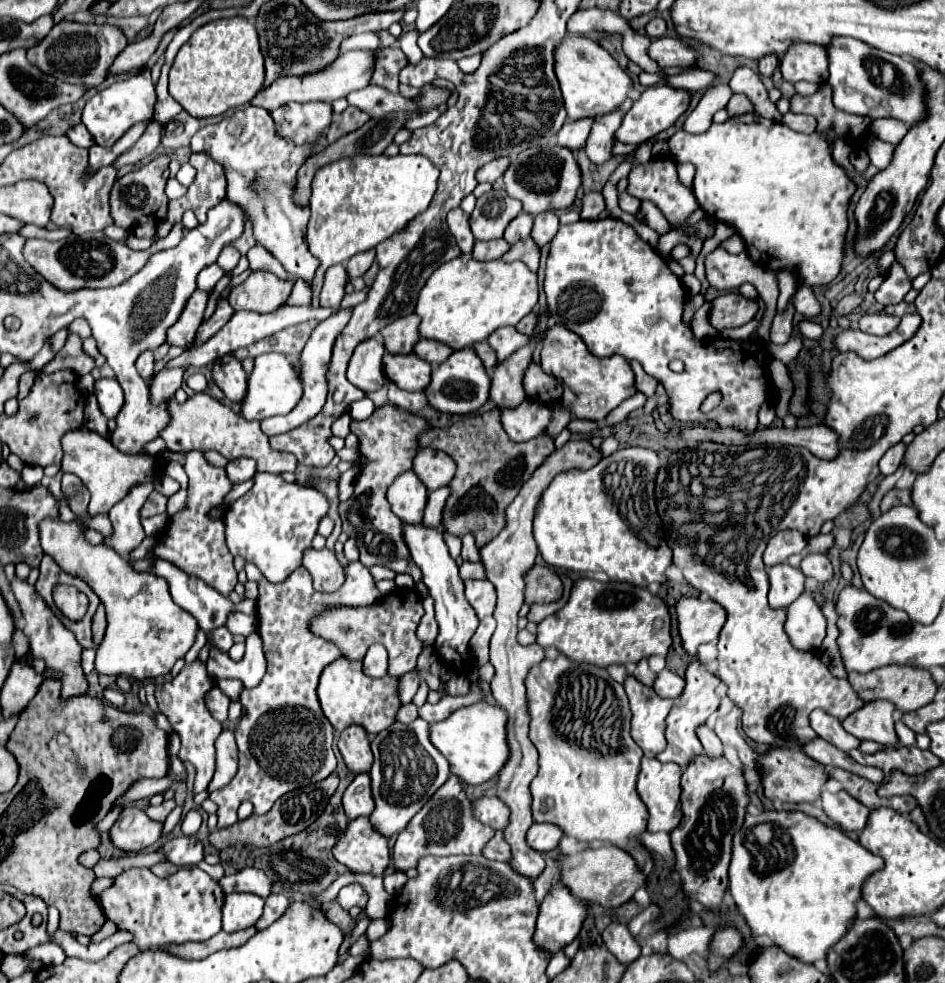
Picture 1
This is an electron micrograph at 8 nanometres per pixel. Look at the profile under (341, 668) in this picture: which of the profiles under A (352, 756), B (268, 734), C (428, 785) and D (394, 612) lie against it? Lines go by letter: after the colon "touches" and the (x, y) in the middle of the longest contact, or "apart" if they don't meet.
A: touches (360, 725)
B: touches (318, 696)
C: touches (383, 729)
D: touches (352, 659)

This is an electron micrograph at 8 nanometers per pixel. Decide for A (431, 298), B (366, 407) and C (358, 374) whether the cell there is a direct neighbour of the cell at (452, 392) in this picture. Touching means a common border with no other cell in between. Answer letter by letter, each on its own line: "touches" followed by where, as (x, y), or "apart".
A: touches (463, 347)
B: apart
C: apart

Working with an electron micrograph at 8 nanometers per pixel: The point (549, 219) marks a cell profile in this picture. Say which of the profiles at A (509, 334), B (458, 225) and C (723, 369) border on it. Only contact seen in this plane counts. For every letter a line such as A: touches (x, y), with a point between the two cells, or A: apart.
A: apart
B: apart
C: touches (555, 235)

